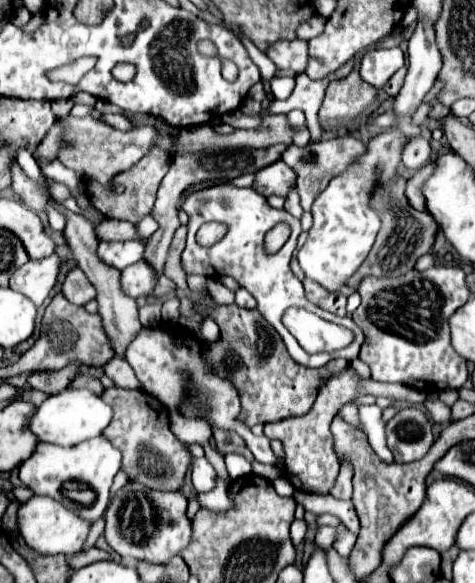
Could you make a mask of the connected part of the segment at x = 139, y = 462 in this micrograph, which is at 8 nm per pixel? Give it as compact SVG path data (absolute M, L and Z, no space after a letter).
M106 389L102 397L114 409L114 417L102 435L110 437L110 441L122 451L122 471L130 475L130 481L144 483L150 489L180 489L192 455L188 453L186 445L172 435L168 429L168 419L158 419L158 411L162 409L160 403L152 401L150 405L150 395L126 389Z

